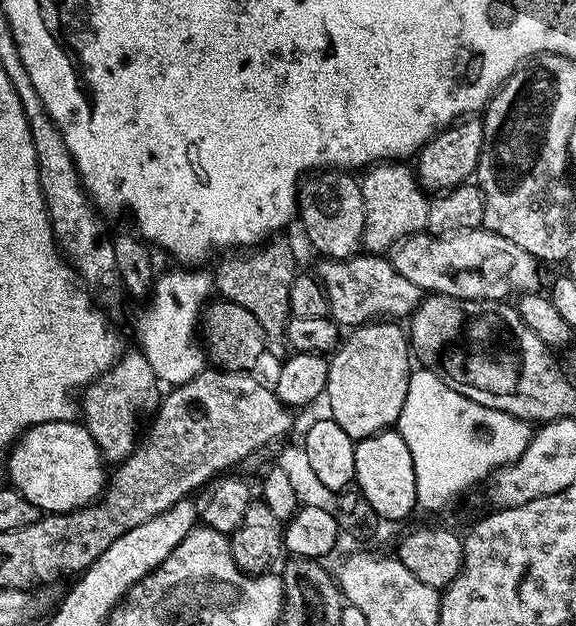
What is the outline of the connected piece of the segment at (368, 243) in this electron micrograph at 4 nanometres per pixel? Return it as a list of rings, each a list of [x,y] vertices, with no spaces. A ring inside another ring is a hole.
[[[383,161],[373,164],[361,176],[362,196],[364,197],[364,233],[362,234],[362,247],[369,254],[382,255],[398,246],[408,235],[425,232],[428,227],[428,211],[430,199],[421,183],[413,166],[405,167],[402,161]]]

